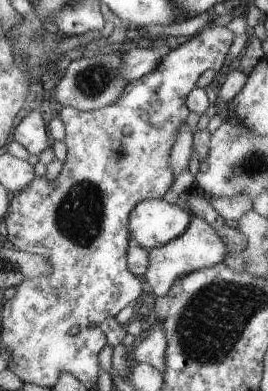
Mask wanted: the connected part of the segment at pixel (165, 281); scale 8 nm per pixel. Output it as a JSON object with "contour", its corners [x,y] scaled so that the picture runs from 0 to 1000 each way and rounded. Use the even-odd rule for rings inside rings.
{"contour":[[[728,555],[709,583],[649,619],[552,642],[552,683],[534,714],[552,724],[556,739],[578,747],[586,762],[627,754],[646,724],[679,706],[709,703],[731,691],[799,683],[836,668],[836,611],[813,591],[754,558]]]}

